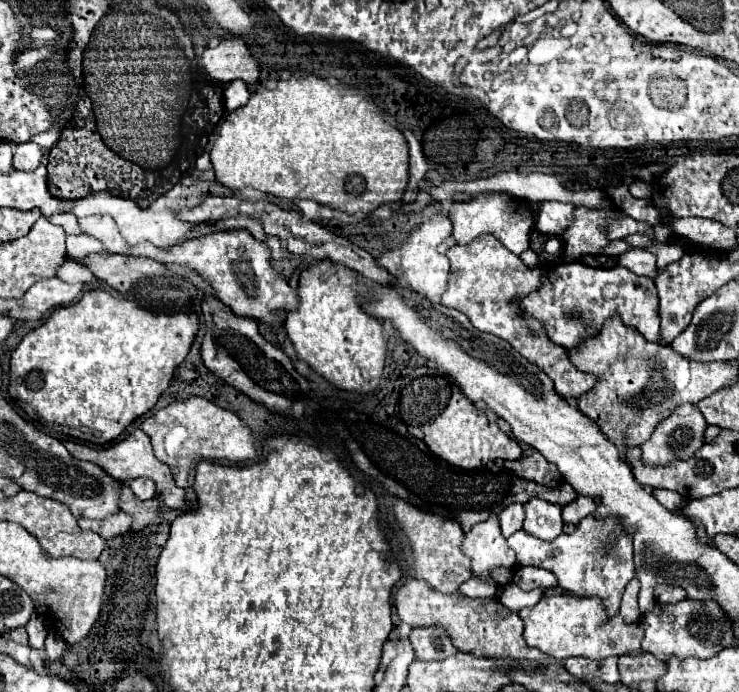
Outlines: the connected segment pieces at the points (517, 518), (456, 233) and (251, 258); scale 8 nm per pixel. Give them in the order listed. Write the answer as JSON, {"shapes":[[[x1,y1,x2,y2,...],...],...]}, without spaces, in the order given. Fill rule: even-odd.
{"shapes":[[[514,503,508,505,502,513,500,513,500,527,502,527,502,535,510,537,512,533,522,529,522,521,524,521,524,505,522,503]],[[480,193,470,203,450,203,446,209,454,227,452,237,456,239,456,243,470,243,482,233,492,233,496,239,500,239,506,245,506,249,520,255,522,251,528,249,530,229,534,223,526,207,528,207,526,201,508,193]],[[246,229,210,233,198,239,178,243,172,249,160,249,150,243,138,243,132,247,132,255,144,255,160,263,180,263,190,269,196,269,216,289,220,301,242,317,264,319,266,315,280,309,290,313,298,305,296,291,282,277,282,263,274,263,270,249,264,243,256,241]]]}

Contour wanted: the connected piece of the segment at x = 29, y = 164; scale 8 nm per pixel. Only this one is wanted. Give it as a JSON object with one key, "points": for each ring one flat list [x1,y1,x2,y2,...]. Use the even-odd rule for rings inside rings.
{"points":[[22,143,16,147,12,165,18,171,34,171,42,161,42,151,38,145,34,143]]}

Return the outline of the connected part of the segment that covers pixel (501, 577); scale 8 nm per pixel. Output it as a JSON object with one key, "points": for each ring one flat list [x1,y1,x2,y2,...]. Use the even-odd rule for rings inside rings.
{"points":[[498,567,498,569,494,569,494,573,490,573,490,577,492,577,494,581,498,581,500,585,508,585,508,583,512,581,512,573,514,573,514,569]]}

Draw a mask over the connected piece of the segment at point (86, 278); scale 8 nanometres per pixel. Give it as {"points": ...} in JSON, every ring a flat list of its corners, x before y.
{"points":[[64,261,58,267,56,277,62,279,62,281,66,281,66,283,84,283,84,285,92,285,92,287,104,287,104,283,100,283,92,273,88,273,76,261]]}

